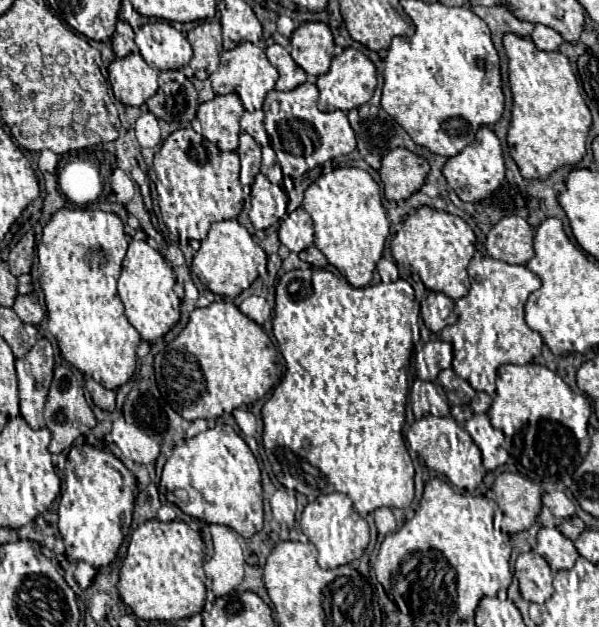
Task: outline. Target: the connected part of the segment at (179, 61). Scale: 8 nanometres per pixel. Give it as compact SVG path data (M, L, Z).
M165 21L143 25L135 35L135 43L145 63L155 71L181 69L193 55L193 49L183 33Z

